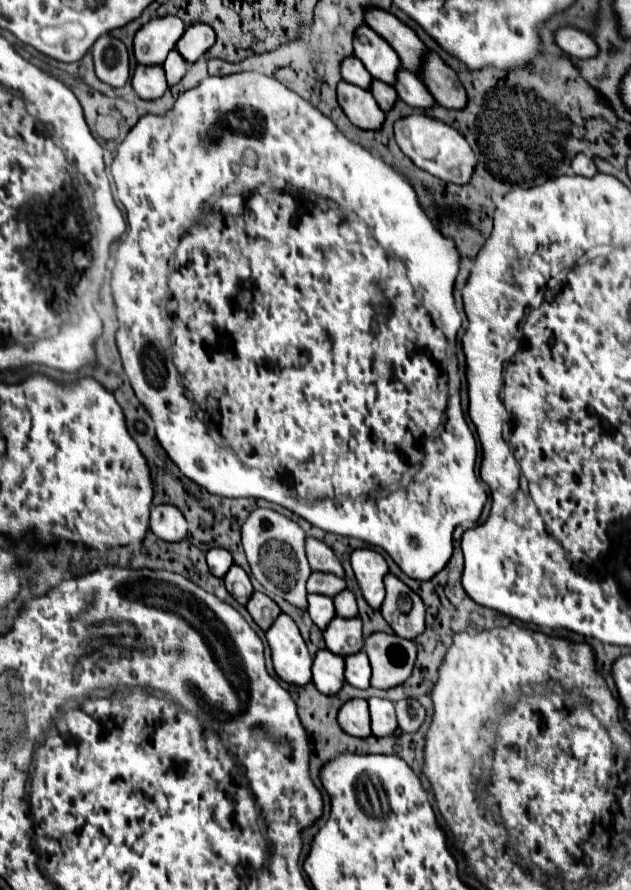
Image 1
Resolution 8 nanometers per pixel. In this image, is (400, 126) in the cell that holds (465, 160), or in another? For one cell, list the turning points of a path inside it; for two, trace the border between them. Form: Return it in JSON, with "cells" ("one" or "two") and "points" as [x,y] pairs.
{"cells":"one","points":[[413,127]]}

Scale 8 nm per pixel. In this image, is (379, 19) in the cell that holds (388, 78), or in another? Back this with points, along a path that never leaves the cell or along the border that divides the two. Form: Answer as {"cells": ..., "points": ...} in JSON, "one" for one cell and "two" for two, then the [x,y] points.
{"cells":"two","points":[[364,25],[370,26],[381,38],[384,38],[391,45],[391,48],[395,50],[401,59],[401,67]]}

